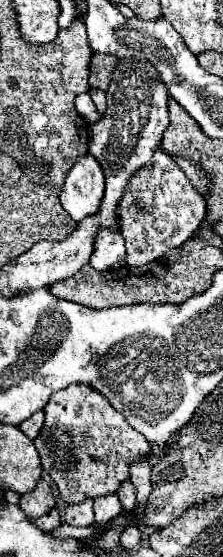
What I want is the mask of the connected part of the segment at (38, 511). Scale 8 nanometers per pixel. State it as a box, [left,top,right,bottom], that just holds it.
[20,480,54,518]

